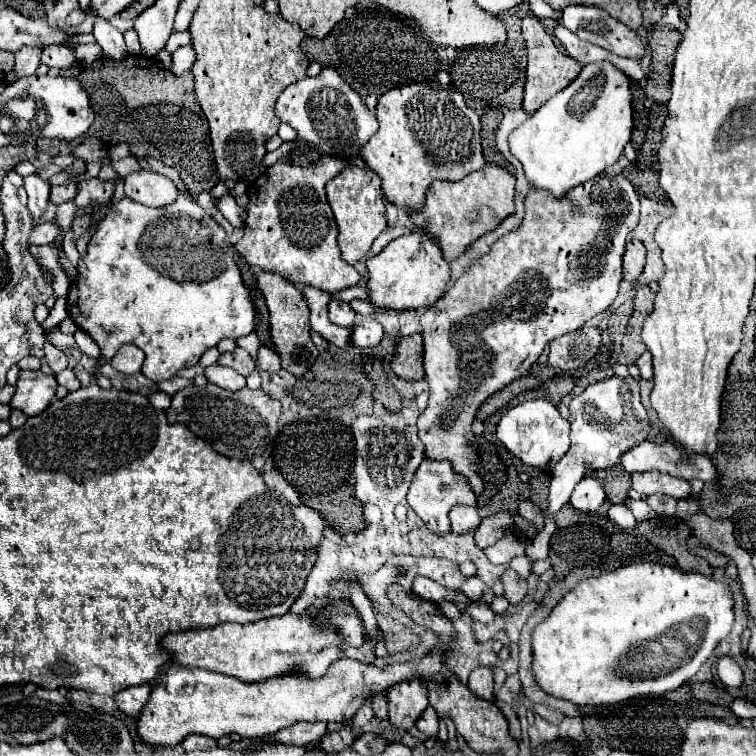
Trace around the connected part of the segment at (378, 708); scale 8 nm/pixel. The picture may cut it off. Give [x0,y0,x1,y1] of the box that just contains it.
[372,694,388,720]

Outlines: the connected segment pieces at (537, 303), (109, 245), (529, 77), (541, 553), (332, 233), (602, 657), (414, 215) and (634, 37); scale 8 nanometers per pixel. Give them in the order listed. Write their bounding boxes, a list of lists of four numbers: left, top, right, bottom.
[[418,172,640,494],[68,196,254,382],[522,16,582,114],[526,376,650,562],[236,154,360,294],[532,562,734,706],[408,164,516,260],[562,6,644,60]]

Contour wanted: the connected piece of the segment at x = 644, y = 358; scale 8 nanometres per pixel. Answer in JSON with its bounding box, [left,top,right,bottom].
[636,350,652,380]

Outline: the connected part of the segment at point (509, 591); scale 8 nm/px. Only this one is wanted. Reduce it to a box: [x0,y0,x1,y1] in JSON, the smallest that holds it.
[502,570,522,604]

